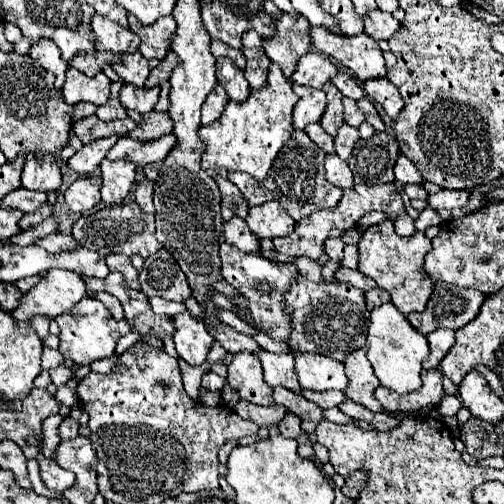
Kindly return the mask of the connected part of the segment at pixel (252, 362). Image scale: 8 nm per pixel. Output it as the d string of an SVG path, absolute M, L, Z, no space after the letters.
M236 353L228 365L228 383L238 391L238 395L256 405L274 405L272 387L264 381L260 361L252 353Z

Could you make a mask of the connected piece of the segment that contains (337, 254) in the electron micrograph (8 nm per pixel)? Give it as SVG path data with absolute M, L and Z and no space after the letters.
M330 239L328 243L324 243L324 251L334 259L334 261L340 261L342 255L342 249L344 249L344 241L342 239Z

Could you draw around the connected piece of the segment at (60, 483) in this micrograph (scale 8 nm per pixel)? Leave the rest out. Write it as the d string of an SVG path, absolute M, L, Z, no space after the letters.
M42 459L40 461L40 475L48 489L52 491L66 491L74 485L74 475L70 471L64 471L54 459Z

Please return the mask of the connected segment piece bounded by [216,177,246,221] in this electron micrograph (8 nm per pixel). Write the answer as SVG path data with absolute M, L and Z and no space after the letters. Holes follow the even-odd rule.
M216 177L216 183L220 187L220 193L222 193L222 219L224 221L230 221L232 215L238 215L238 217L246 217L244 215L244 197L242 193L238 191L238 187L234 183L230 183L228 179L222 179L222 177ZM240 207L240 209L236 209Z

